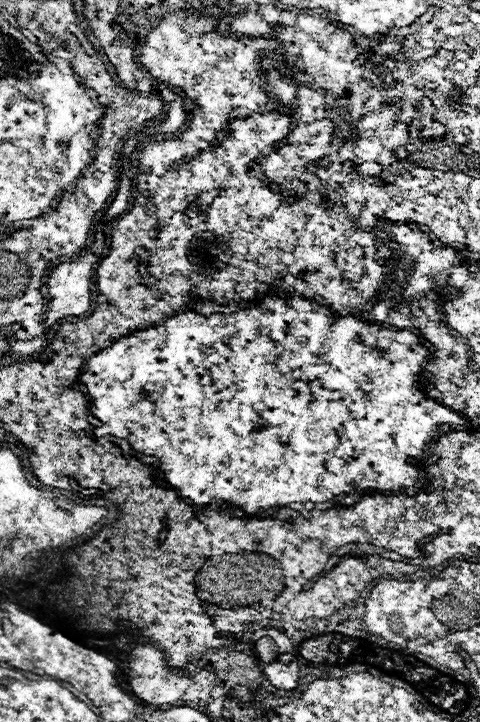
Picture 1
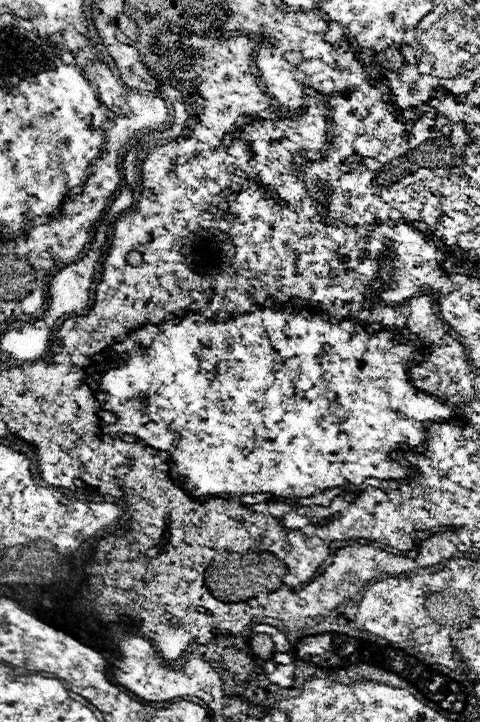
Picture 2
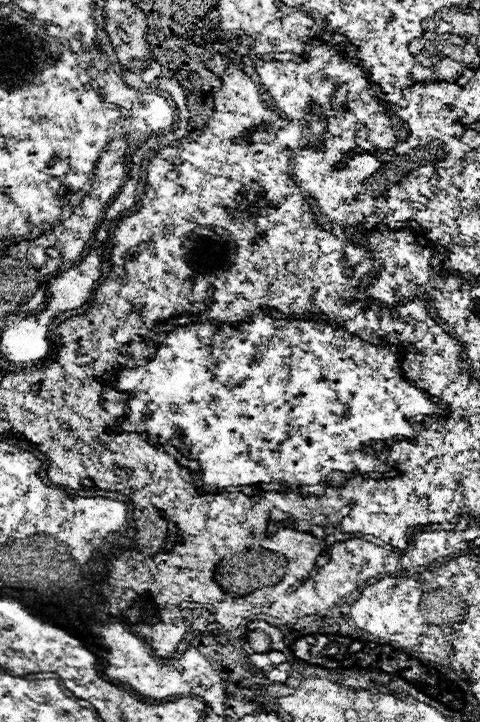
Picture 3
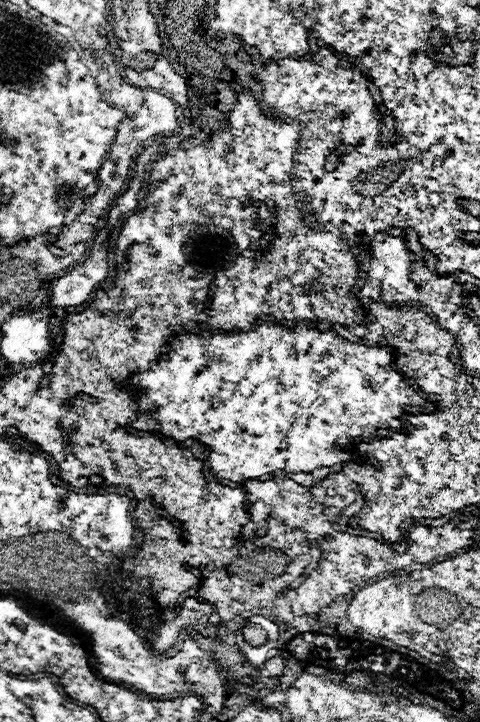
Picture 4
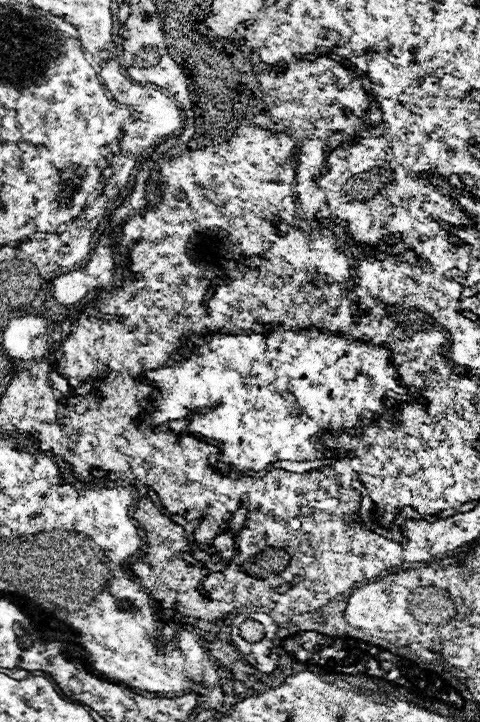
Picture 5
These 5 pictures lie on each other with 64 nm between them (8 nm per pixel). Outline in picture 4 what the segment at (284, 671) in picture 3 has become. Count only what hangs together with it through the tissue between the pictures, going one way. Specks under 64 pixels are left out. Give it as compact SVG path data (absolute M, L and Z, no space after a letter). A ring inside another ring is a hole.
M274 658L274 660L268 660L264 666L260 666L258 670L262 672L262 676L268 676L268 678L274 678L274 676L282 676L284 674L284 660L282 658Z

